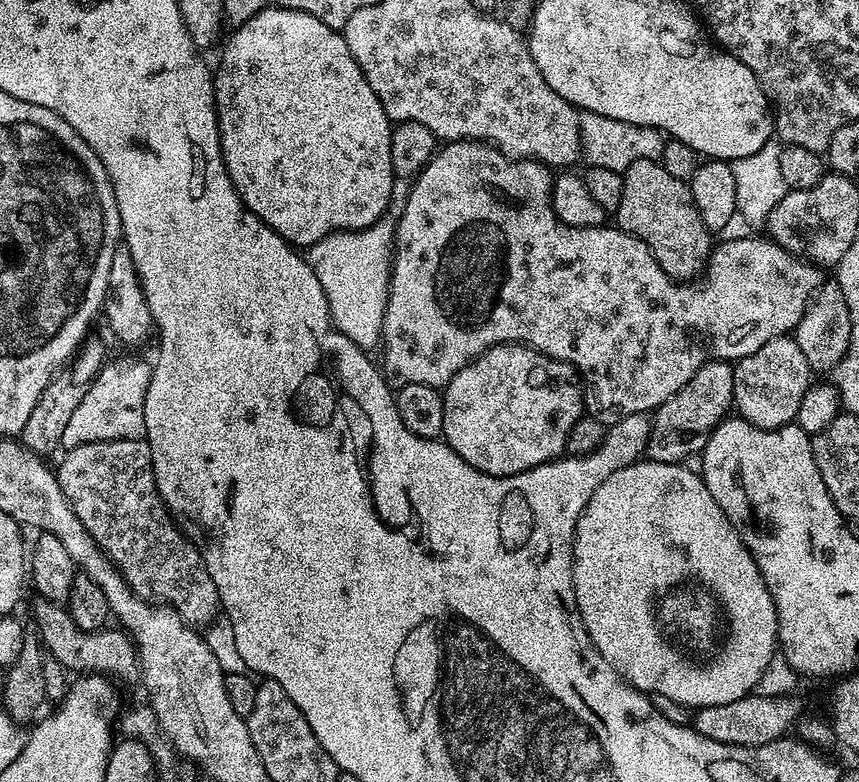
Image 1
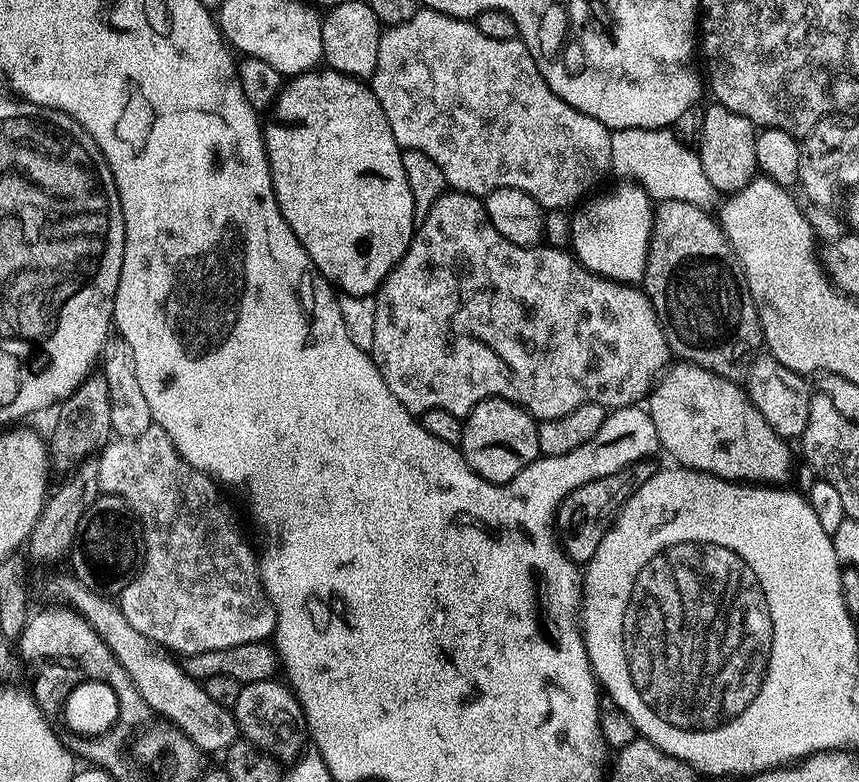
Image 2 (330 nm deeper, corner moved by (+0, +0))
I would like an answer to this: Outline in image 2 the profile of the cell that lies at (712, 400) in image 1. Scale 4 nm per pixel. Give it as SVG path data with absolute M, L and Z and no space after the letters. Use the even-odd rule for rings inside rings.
M645 458L636 464L627 464L614 474L606 474L606 478L586 482L586 486L578 486L578 490L574 490L560 503L556 512L556 527L562 547L573 564L587 565L588 559L598 548L598 542L602 542L602 538L611 528L620 507L634 495L638 486L642 486L642 482L649 480L658 471L657 465L652 465L651 462L651 459Z

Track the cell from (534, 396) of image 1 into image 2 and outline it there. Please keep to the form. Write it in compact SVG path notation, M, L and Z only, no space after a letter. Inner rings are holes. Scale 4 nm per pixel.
M491 396L489 400L478 402L472 407L472 412L464 420L464 433L459 442L459 449L463 452L466 462L480 477L491 484L505 484L510 482L526 466L540 459L538 446L537 421L524 408Z

